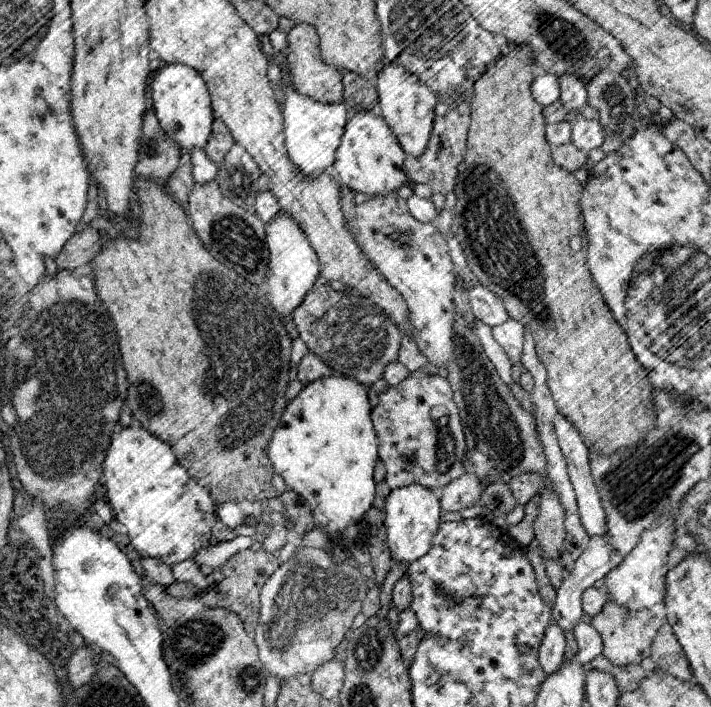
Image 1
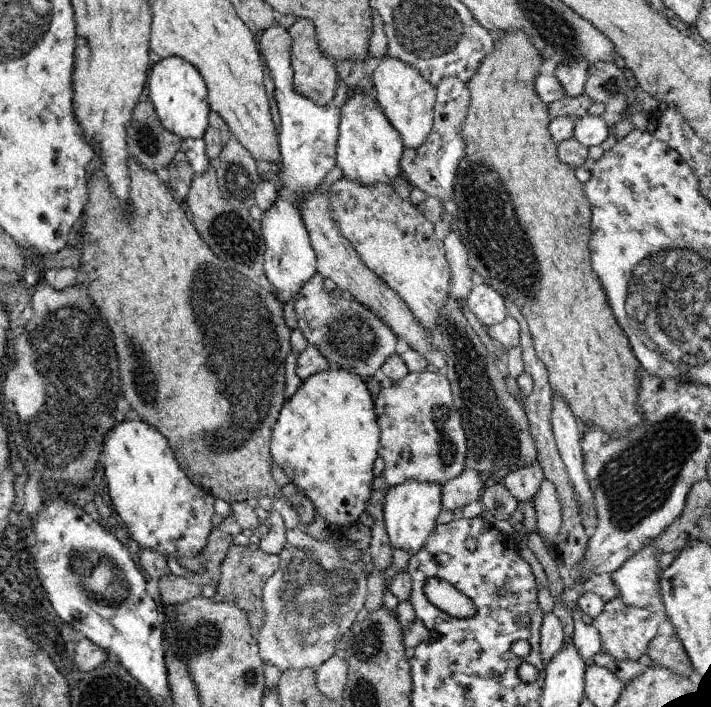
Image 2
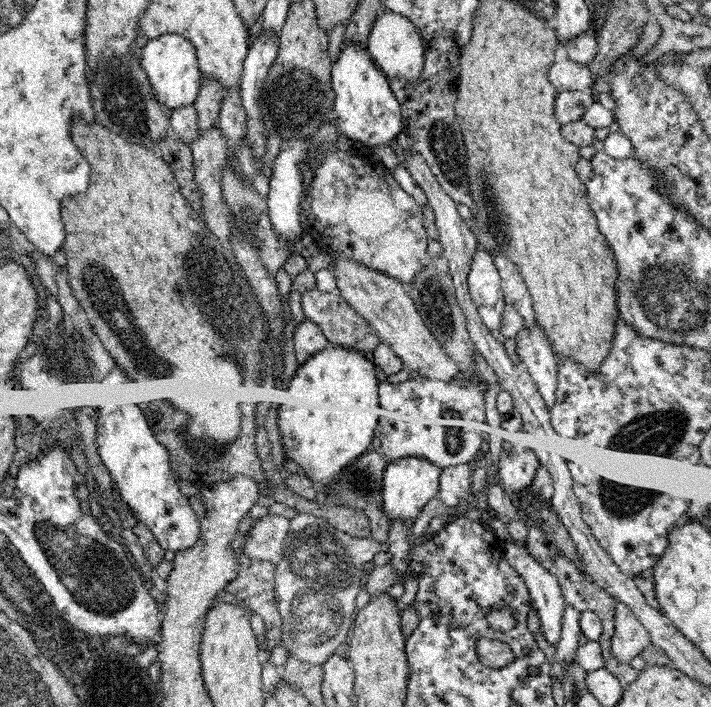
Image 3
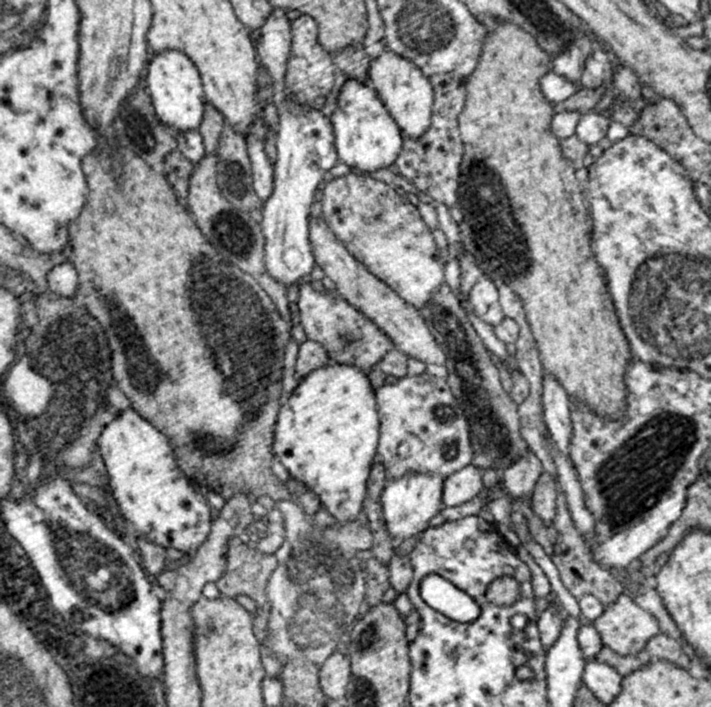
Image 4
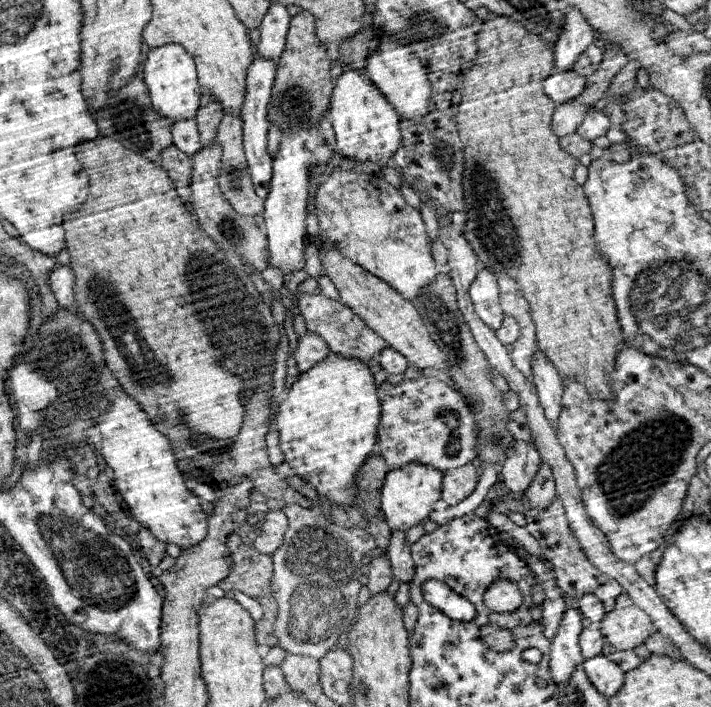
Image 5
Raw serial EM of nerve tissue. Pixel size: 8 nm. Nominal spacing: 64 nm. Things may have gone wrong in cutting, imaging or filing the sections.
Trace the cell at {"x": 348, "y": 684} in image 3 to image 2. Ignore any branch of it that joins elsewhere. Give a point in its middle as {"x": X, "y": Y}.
{"x": 331, "y": 678}

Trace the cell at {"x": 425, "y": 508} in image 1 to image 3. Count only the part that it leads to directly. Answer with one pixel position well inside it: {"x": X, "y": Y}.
{"x": 407, "y": 484}

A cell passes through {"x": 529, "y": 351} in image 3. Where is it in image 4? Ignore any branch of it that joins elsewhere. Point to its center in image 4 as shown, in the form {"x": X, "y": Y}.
{"x": 554, "y": 399}

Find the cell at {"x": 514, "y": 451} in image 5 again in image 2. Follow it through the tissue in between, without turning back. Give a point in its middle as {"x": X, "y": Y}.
{"x": 522, "y": 483}

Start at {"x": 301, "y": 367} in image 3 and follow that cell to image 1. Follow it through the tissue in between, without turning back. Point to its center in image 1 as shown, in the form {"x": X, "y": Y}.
{"x": 325, "y": 448}

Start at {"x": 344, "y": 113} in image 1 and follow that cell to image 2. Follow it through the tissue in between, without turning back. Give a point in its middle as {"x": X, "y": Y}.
{"x": 307, "y": 133}

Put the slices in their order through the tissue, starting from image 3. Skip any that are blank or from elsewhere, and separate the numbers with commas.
3, 5, 4, 2, 1

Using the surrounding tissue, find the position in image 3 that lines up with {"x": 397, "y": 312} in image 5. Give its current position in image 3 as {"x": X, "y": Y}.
{"x": 398, "y": 307}

